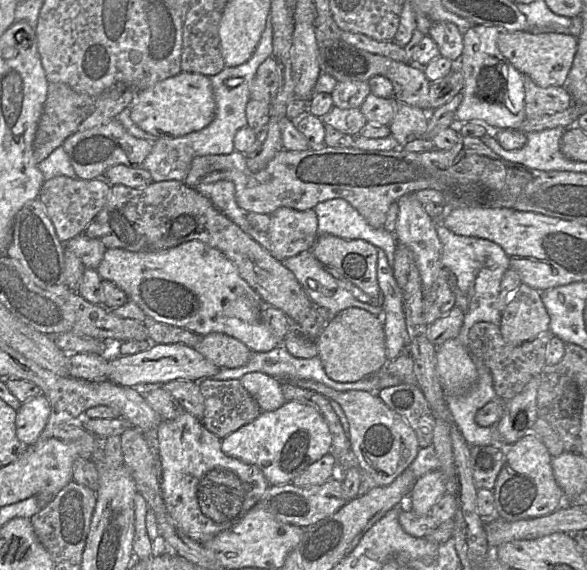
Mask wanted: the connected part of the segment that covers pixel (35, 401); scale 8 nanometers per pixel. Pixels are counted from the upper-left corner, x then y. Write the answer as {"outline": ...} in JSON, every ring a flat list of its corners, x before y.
{"outline":[[43,393,21,404,16,416,16,435,27,447,33,446,48,423,50,403]]}

